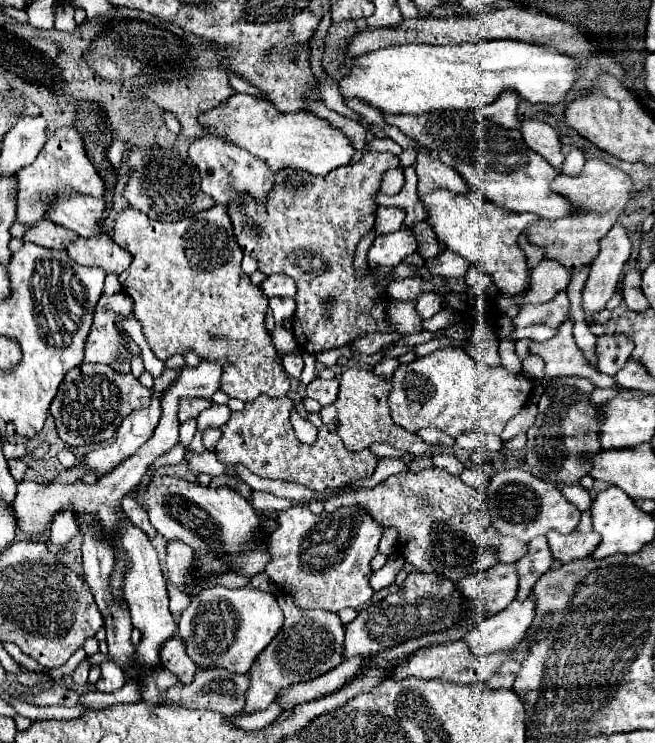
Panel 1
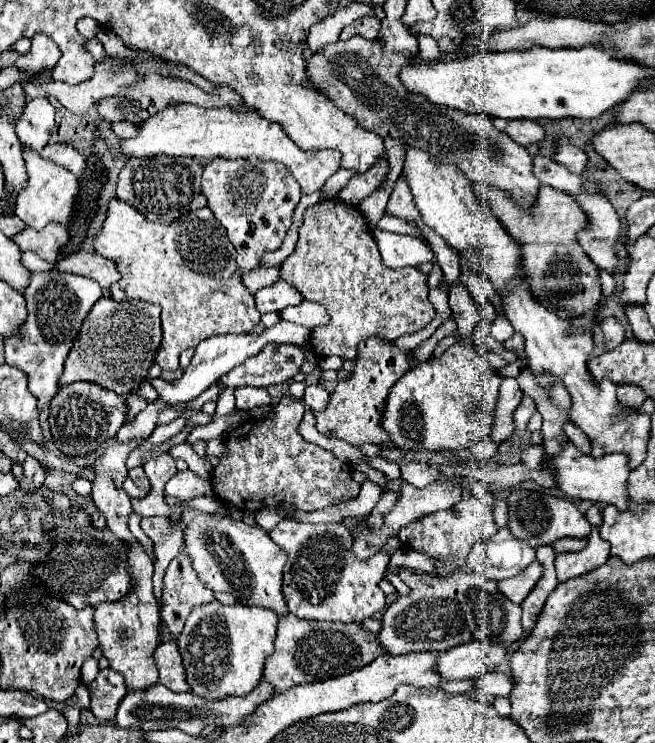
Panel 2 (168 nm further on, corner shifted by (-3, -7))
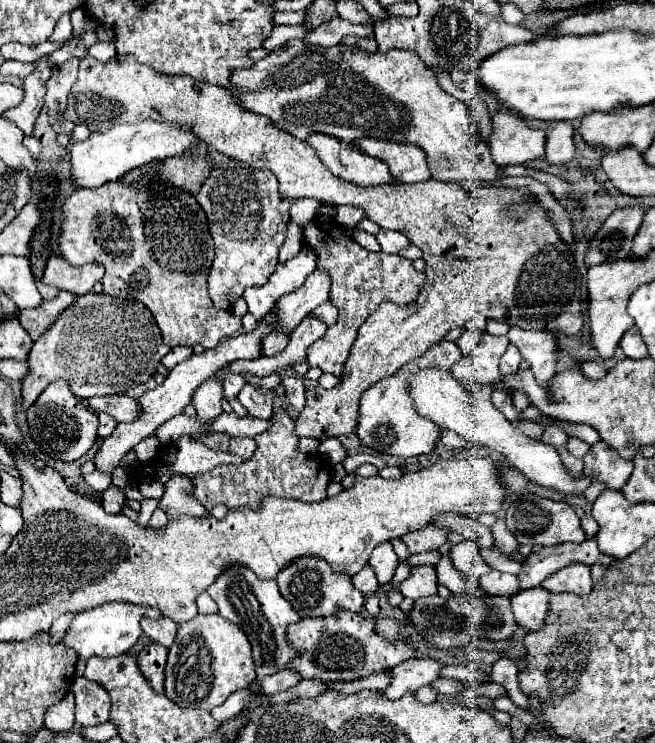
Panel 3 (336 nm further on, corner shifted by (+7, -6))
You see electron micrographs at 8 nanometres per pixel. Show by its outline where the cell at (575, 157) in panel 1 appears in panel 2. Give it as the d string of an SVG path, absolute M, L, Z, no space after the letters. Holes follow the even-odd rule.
M559 139L557 141L559 143L559 151L555 153L555 161L557 163L561 163L561 165L565 165L571 173L575 173L575 175L583 175L583 171L585 171L585 165L587 165L587 153L585 151L581 151L579 147L573 147L567 139Z

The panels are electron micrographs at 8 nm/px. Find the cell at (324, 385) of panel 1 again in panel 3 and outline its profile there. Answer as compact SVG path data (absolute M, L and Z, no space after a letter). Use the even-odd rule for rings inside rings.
M283 374L281 376L281 384L285 386L285 396L287 396L289 404L299 412L305 406L305 388L303 388L303 382L299 378L295 378L295 376Z

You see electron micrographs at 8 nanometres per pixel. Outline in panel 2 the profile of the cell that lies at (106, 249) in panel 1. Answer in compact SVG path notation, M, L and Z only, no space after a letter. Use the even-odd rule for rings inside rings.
M95 251L69 253L57 261L57 269L95 279L103 289L109 289L121 279L121 271L117 269L117 265Z

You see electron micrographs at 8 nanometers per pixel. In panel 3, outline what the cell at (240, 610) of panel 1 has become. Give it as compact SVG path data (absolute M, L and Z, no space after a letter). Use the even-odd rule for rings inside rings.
M219 614L201 616L179 624L177 638L169 650L165 666L165 696L179 708L213 710L233 692L249 688L255 680L251 646L245 634Z

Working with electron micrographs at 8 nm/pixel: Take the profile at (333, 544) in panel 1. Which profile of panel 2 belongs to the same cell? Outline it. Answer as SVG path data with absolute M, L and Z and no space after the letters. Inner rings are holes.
M283 519L271 533L271 539L287 551L287 563L283 569L283 595L291 613L299 619L323 619L323 621L361 621L373 617L385 607L385 593L379 589L379 581L387 569L389 557L377 553L367 561L357 559L353 553L353 535L343 523L305 523L295 519Z

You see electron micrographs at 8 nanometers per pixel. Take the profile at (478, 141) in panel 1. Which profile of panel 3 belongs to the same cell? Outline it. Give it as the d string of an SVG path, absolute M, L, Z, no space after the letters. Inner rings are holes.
M289 40L283 48L269 52L263 60L251 64L249 68L233 70L229 76L229 86L235 100L249 112L267 116L273 126L289 132L291 136L305 140L309 134L319 132L343 142L353 142L355 138L381 138L391 142L411 142L423 148L427 156L427 166L431 178L441 182L455 180L497 180L499 168L493 162L489 148L483 142L473 142L469 130L473 130L471 110L447 94L435 80L431 70L425 70L421 58L409 50L389 50L385 54L365 54L357 48L337 46L313 46L303 40Z

